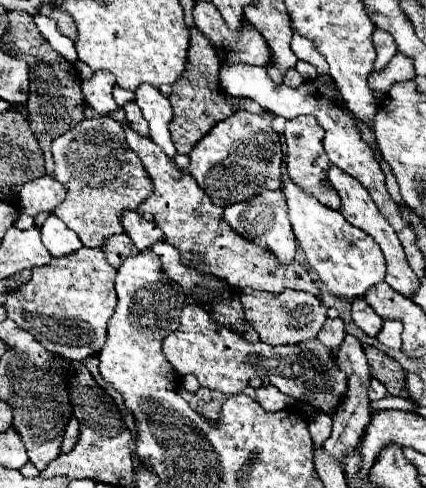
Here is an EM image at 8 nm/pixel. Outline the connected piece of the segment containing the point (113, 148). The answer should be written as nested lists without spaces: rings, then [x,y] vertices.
[[[107,115],[83,119],[59,135],[51,149],[55,157],[55,179],[67,187],[67,197],[55,211],[39,213],[35,225],[41,228],[49,216],[55,215],[79,235],[85,247],[101,247],[103,239],[123,233],[121,211],[137,209],[153,191],[153,183],[141,159],[125,141],[123,125]]]

